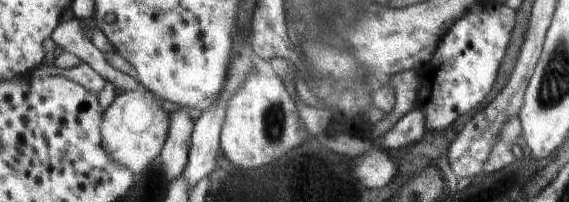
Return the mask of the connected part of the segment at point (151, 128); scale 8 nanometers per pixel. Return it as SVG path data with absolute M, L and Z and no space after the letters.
M142 85L133 93L119 94L105 113L103 145L119 163L123 163L123 167L129 167L133 175L139 175L153 165L165 149L171 131L171 113L165 111L161 100L157 93Z

